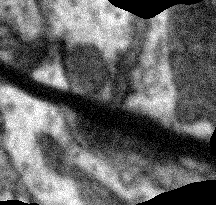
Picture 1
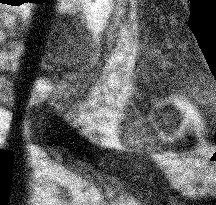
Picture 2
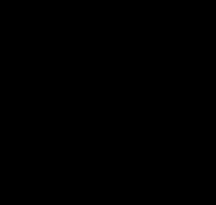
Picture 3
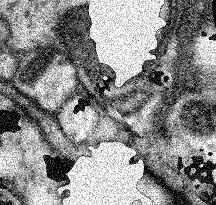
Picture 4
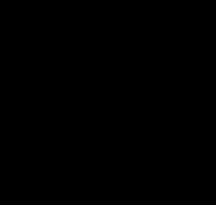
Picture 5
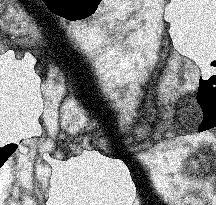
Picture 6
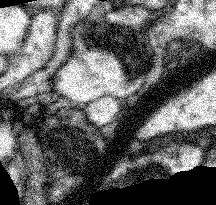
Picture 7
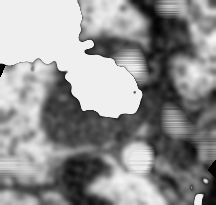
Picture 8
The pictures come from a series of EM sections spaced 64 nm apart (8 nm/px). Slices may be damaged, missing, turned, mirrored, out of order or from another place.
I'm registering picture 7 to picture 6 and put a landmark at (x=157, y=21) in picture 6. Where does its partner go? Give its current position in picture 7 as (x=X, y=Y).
(x=215, y=109)

